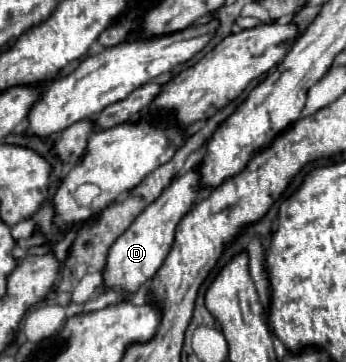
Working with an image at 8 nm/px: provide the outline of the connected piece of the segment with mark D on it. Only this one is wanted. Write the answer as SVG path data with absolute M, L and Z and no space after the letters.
M193 169L187 175L179 177L175 183L171 183L163 191L163 195L159 195L159 199L155 199L131 223L131 227L111 245L103 269L103 283L109 291L117 291L123 295L123 299L131 299L139 291L139 287L145 285L157 273L173 245L175 227L181 221L181 217L191 209L197 193L199 193L199 173L197 169Z

